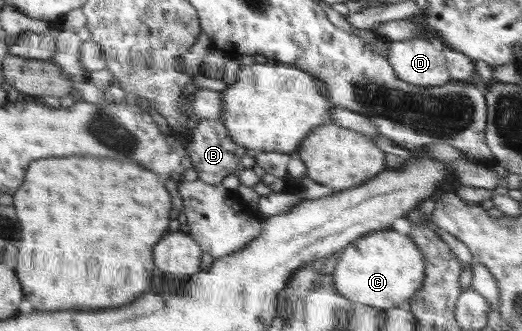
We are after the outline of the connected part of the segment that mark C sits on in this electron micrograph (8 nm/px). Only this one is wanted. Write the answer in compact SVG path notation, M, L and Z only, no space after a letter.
M392 227L368 233L343 248L331 273L333 287L352 302L373 308L406 306L425 279L425 260L421 250L407 235Z

